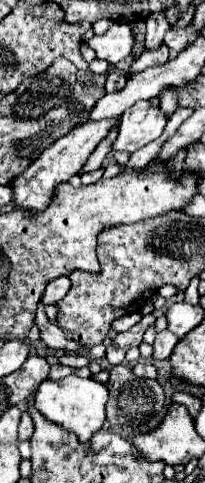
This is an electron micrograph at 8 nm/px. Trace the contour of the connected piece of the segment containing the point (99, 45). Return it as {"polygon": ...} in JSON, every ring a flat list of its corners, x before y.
{"polygon":[[113,23,113,27,109,27,109,31,105,31,103,35,91,37,87,45,97,53,97,59,115,65,127,59,133,51,131,27,127,23]]}

